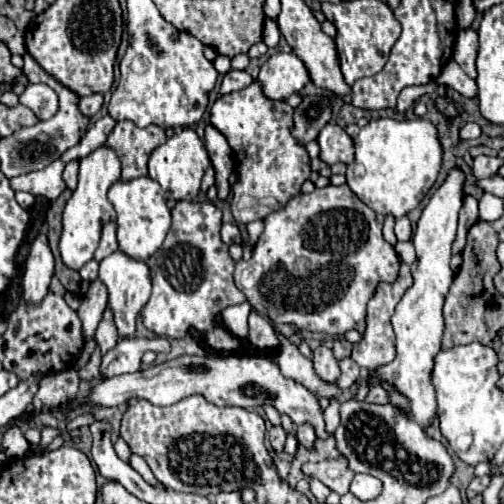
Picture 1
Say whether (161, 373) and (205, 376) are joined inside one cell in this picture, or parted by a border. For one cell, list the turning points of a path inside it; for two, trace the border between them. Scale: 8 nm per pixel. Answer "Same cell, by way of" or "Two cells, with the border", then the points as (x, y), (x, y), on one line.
Same cell, by way of (183, 377)

